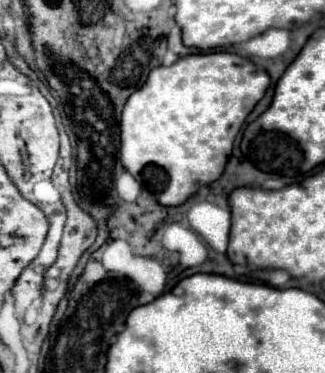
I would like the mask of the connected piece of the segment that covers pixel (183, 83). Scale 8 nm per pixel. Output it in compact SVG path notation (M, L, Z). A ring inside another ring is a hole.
M206 53L206 55L188 55L188 57L180 57L174 65L170 67L156 67L152 69L152 75L148 75L148 83L140 89L140 91L134 91L130 95L130 99L126 101L124 105L124 111L122 111L122 121L120 121L120 159L122 159L122 165L124 169L142 185L146 187L148 191L152 191L158 199L158 203L162 205L182 205L186 203L202 185L210 185L214 183L216 179L222 177L224 173L224 167L228 163L228 155L232 153L234 149L234 139L236 135L240 133L246 117L250 115L250 111L258 105L258 101L264 97L264 93L268 91L270 87L270 75L264 71L264 69L258 69L250 59L246 57L240 57L236 53ZM156 167L164 169L164 173L168 177L158 177L158 173L162 171L156 171Z

